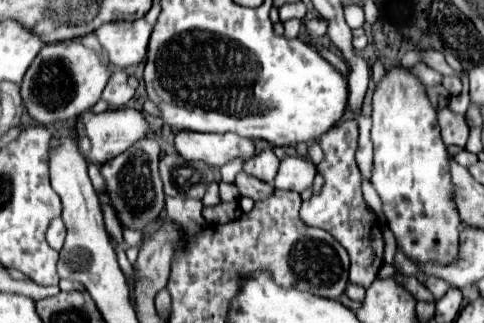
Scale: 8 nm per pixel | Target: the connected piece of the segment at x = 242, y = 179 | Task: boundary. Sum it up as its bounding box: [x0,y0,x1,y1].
[235,172,273,200]

